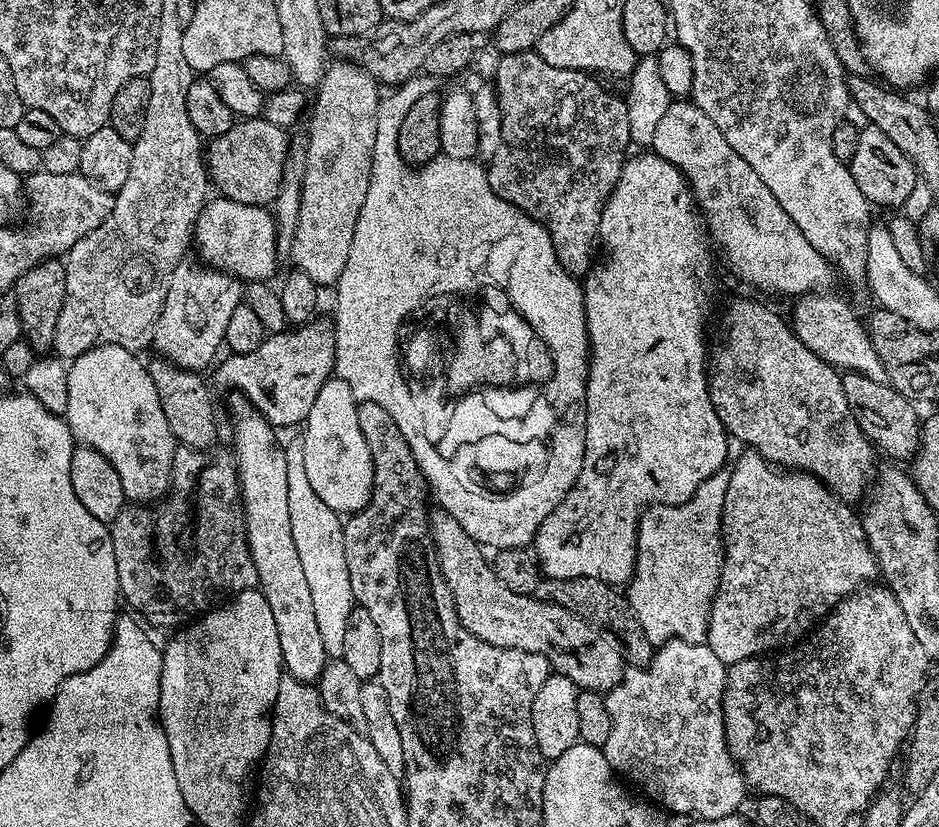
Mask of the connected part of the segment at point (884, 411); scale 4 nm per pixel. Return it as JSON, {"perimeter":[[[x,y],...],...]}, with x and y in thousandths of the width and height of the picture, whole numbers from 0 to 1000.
{"perimeter":[[[899,450],[897,455],[897,472],[901,472],[901,486],[903,487],[911,511],[918,519],[929,537],[936,545],[938,542],[946,550],[946,554],[949,554],[951,557],[970,557],[971,553],[980,543],[980,521],[982,519],[981,499],[976,499],[976,493],[971,490],[974,487],[968,480],[955,474],[949,464],[945,462],[931,462],[931,457],[919,455],[916,450]]]}

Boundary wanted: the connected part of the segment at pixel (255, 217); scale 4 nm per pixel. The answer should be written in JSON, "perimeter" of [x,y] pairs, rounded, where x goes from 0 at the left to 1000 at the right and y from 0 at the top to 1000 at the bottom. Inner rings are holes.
{"perimeter":[[[226,239],[211,259],[207,277],[207,300],[213,304],[212,313],[223,324],[233,324],[257,340],[289,340],[294,329],[294,262],[284,250],[275,247],[259,247],[237,239]]]}

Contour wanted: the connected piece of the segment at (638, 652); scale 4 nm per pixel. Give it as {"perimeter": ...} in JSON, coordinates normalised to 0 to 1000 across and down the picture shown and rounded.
{"perimeter":[[[576,699],[570,722],[616,742],[623,752],[651,770],[662,785],[663,794],[670,804],[685,805],[694,797],[696,781],[688,771],[670,722],[668,726],[660,716],[663,715],[637,699]]]}

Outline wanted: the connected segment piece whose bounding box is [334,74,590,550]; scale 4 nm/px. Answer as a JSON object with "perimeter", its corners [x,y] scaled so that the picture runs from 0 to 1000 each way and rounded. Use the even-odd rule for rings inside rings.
{"perimeter":[[[445,89],[430,102],[414,110],[417,112],[414,116],[412,112],[403,128],[394,230],[390,230],[390,244],[386,244],[386,254],[381,259],[381,273],[377,273],[377,293],[373,293],[373,312],[368,312],[368,322],[364,322],[364,331],[356,345],[356,352],[358,352],[358,387],[356,386],[356,395],[358,398],[358,443],[356,450],[364,462],[368,462],[373,467],[373,472],[380,486],[396,484],[403,491],[407,491],[407,496],[411,496],[411,501],[415,501],[415,505],[420,505],[420,515],[424,515],[428,530],[432,530],[432,534],[449,568],[457,591],[462,596],[463,606],[465,602],[471,612],[469,614],[476,623],[482,624],[492,636],[492,641],[496,641],[496,646],[501,646],[501,651],[505,651],[508,658],[517,664],[562,663],[570,654],[573,636],[577,636],[577,631],[588,620],[590,612],[594,612],[594,607],[599,607],[599,602],[605,596],[607,588],[611,588],[613,574],[618,572],[622,562],[622,541],[624,539],[624,491],[622,490],[622,482],[624,481],[624,467],[626,466],[626,437],[628,434],[626,423],[626,385],[622,378],[622,351],[619,340],[610,334],[609,330],[604,329],[600,320],[596,319],[584,277],[570,261],[554,255],[543,243],[535,241],[523,227],[514,197],[511,200],[507,198],[508,195],[506,192],[479,191],[472,186],[465,187],[464,192],[448,197],[446,201],[440,201],[438,197],[432,196],[425,177],[428,148],[431,146],[432,139],[437,135],[441,125],[445,123],[445,120],[449,119],[450,114],[465,110],[468,108],[466,102],[469,99],[465,93]],[[513,319],[520,319],[522,329],[518,329],[518,326],[515,329],[505,329]],[[518,334],[524,334],[528,341],[537,343],[543,351],[543,356],[552,365],[552,370],[560,377],[562,385],[567,385],[569,394],[577,401],[577,406],[592,423],[594,457],[590,457],[584,476],[577,479],[573,459],[564,459],[564,457],[552,457],[552,462],[545,469],[539,469],[539,462],[535,462],[535,459],[532,462],[511,459],[507,464],[501,464],[498,469],[481,469],[481,464],[477,464],[477,459],[475,462],[473,459],[464,462],[464,469],[462,467],[458,467],[458,469],[454,467],[454,472],[449,472],[445,467],[437,467],[430,459],[430,452],[437,445],[428,445],[428,447],[424,445],[426,438],[422,438],[422,418],[420,418],[422,397],[424,397],[428,382],[435,377],[435,372],[441,372],[456,356],[473,353],[473,358],[477,358],[477,356],[483,356],[481,348],[498,346],[503,339],[515,339]],[[456,472],[460,472],[458,479],[462,484],[466,479],[466,491],[458,491],[456,493],[456,491],[449,489],[449,486],[454,486],[449,481],[456,481]],[[530,578],[535,578],[537,585],[530,585]]]}

